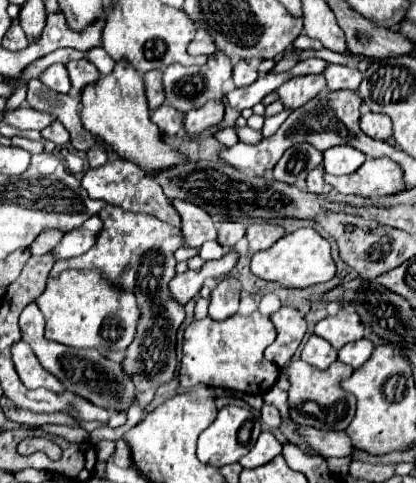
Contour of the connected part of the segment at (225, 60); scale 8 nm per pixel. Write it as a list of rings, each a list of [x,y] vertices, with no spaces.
[[[215,51],[209,55],[207,63],[201,67],[183,67],[183,65],[169,65],[163,71],[163,87],[165,87],[165,103],[175,107],[181,113],[189,113],[191,109],[203,107],[207,101],[221,101],[223,99],[223,83],[231,79],[231,59],[223,51]]]

